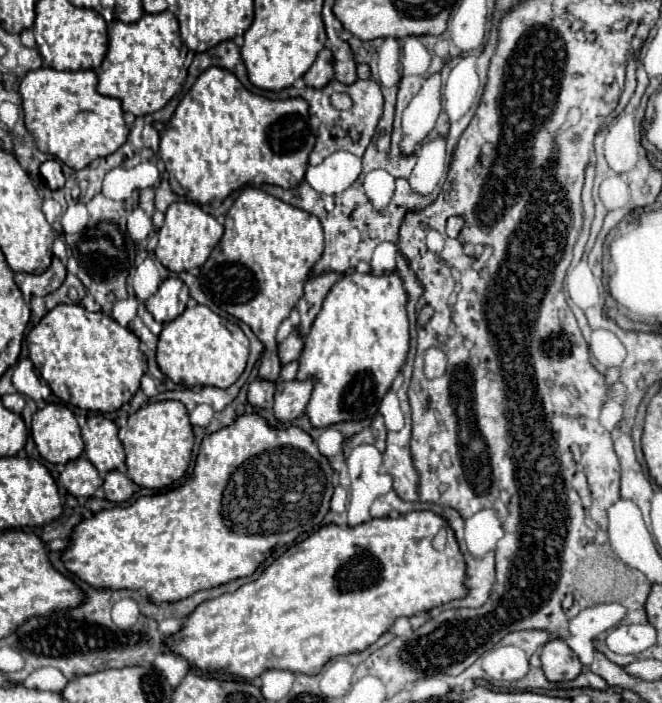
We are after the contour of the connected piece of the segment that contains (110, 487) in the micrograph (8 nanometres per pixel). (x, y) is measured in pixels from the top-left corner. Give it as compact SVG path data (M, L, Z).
M112 470L106 478L104 478L104 492L106 492L106 500L110 502L126 502L134 490L136 484L130 482L130 478L118 470Z

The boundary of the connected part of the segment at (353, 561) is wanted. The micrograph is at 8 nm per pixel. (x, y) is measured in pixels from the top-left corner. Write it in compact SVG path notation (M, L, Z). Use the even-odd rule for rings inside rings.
M410 512L406 516L398 516L398 518L374 518L370 522L364 522L360 526L336 526L336 524L328 524L322 526L320 530L316 530L312 536L308 536L306 540L290 546L278 560L274 560L262 574L258 580L248 582L244 586L240 586L236 592L232 594L222 594L214 600L206 600L200 606L196 606L186 622L182 624L180 632L172 634L166 638L164 648L166 652L180 656L184 660L190 662L190 666L194 666L200 672L214 672L214 670L224 670L236 678L244 678L244 680L252 680L256 676L260 676L264 670L270 668L280 668L280 670L290 670L296 674L318 674L322 670L322 666L342 654L350 654L350 652L360 652L366 650L370 644L374 644L386 630L390 630L392 622L398 616L414 616L418 612L428 612L434 606L442 606L454 598L462 598L466 596L466 586L464 586L464 578L466 578L466 564L462 558L462 552L458 548L458 542L454 538L454 532L450 530L450 526L446 524L444 518L436 516L434 512Z

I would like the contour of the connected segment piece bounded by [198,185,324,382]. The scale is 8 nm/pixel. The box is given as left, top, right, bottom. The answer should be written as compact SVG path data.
M245 186L232 204L232 208L226 214L224 220L224 236L218 242L218 246L212 250L204 266L200 268L200 286L202 292L224 312L230 316L242 320L252 328L252 332L260 338L260 342L266 346L266 352L260 362L258 376L262 380L276 382L282 364L278 362L276 354L276 332L278 326L288 318L292 308L298 304L298 300L304 294L304 284L308 280L308 272L318 262L324 250L324 236L322 236L322 224L314 214L308 214L300 208L294 208L274 196L270 196L261 188Z

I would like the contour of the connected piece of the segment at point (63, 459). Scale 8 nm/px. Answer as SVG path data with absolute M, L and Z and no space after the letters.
M46 404L34 414L32 438L40 456L54 464L66 464L84 452L80 426L64 404Z

